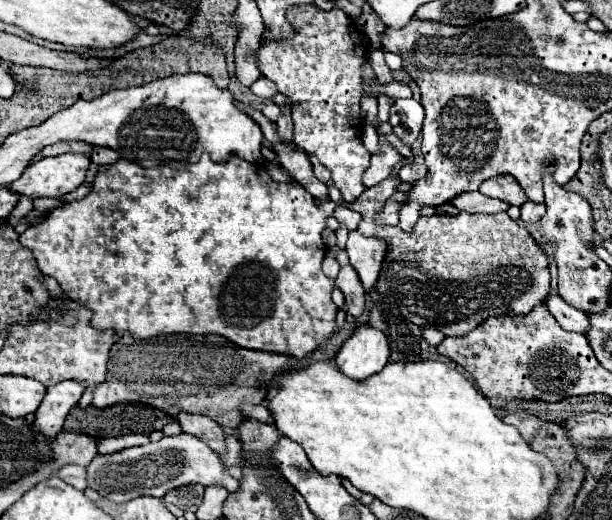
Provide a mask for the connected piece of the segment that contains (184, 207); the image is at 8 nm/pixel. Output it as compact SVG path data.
M202 155L198 163L184 165L180 169L170 169L170 167L144 169L136 163L120 159L114 165L110 165L106 171L96 175L92 189L84 199L66 203L50 211L44 223L36 227L28 227L20 235L20 243L34 253L38 269L44 275L54 277L64 289L64 293L68 293L72 299L80 301L82 305L94 311L92 325L98 331L102 329L112 329L116 333L128 331L134 339L150 339L166 333L194 333L194 335L216 333L246 349L282 353L294 359L304 359L312 351L316 351L324 343L324 339L336 329L338 307L330 297L334 289L334 281L322 273L322 259L326 255L322 229L326 227L328 218L328 213L314 203L310 193L290 183L272 181L270 175L266 173L266 167L260 163L248 163L238 157L232 157L226 163L214 163L208 155Z

